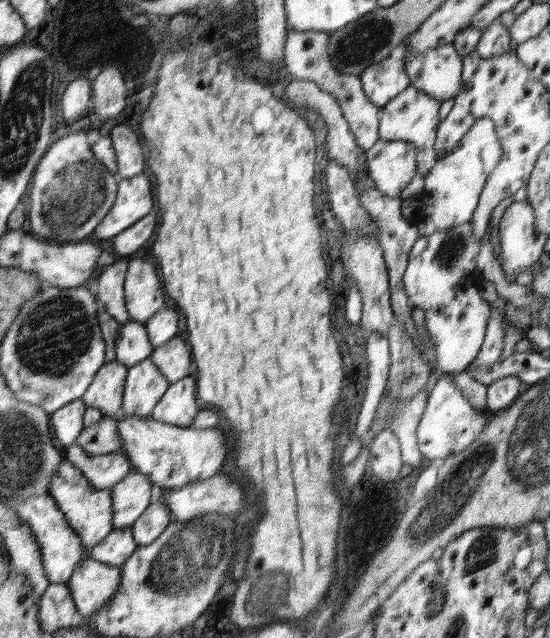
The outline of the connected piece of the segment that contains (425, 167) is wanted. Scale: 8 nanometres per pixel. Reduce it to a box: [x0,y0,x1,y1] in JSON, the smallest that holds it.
[378,85,441,177]

